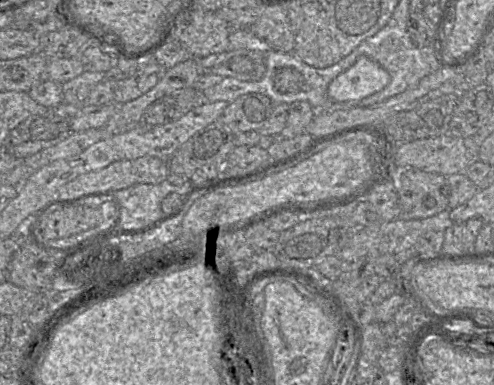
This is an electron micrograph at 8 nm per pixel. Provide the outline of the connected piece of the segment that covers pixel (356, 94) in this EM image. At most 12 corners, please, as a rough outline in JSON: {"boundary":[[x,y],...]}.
{"boundary":[[360,56],[332,80],[334,105],[357,105],[384,89],[390,74]]}

